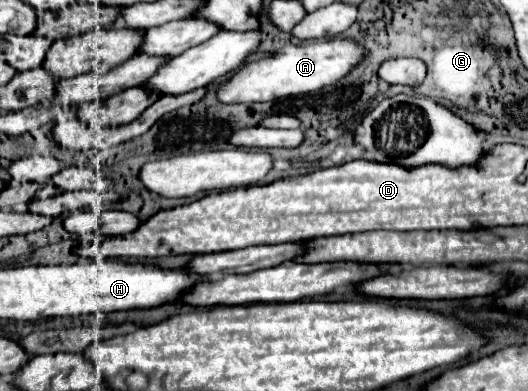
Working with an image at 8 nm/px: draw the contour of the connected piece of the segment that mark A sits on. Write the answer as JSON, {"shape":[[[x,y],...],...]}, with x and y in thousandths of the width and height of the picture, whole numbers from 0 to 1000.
{"shape":[[[655,97],[583,102],[580,113],[568,118],[542,113],[508,148],[458,164],[439,189],[436,205],[409,220],[409,251],[420,266],[447,266],[447,261],[508,261],[523,251],[580,240],[655,194],[686,153],[686,138],[689,123]]]}

